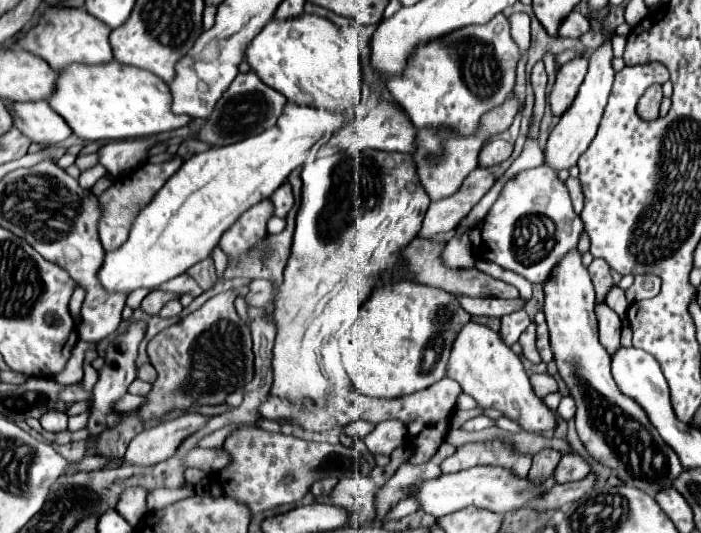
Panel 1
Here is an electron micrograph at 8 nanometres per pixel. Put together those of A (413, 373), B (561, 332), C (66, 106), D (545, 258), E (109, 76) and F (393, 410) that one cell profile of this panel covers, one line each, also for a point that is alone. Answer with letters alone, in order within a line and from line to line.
A
B
C E
D
F

